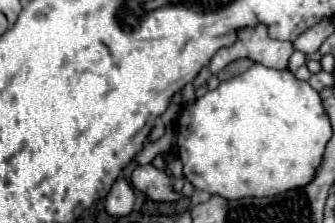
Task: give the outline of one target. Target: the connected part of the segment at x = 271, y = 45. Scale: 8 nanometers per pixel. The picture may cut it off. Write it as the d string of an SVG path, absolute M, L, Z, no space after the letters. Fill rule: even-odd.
M256 25L256 27L242 27L238 29L236 43L230 47L218 49L218 53L210 59L208 71L216 75L224 65L230 61L248 57L256 63L262 63L272 69L286 69L286 63L292 55L294 47L290 41L278 41L268 35L266 25Z

